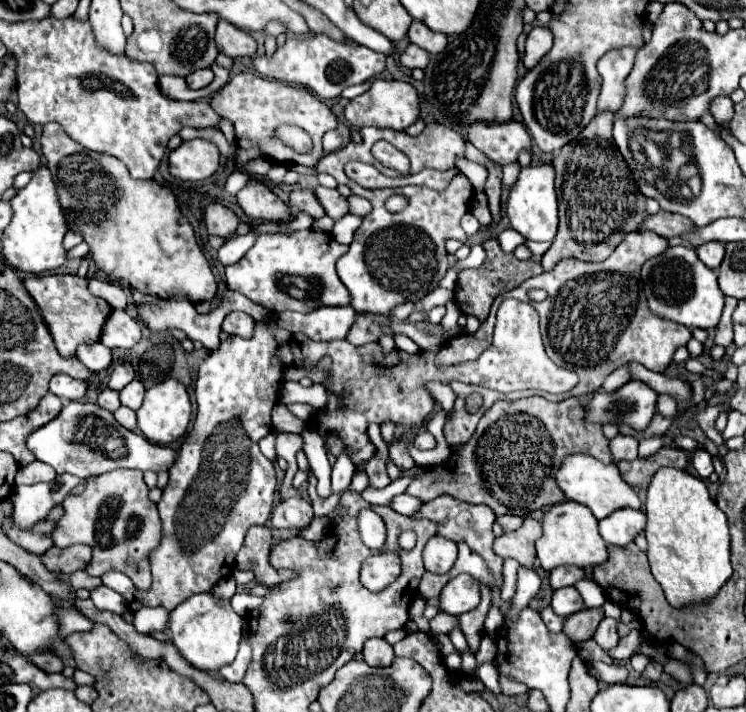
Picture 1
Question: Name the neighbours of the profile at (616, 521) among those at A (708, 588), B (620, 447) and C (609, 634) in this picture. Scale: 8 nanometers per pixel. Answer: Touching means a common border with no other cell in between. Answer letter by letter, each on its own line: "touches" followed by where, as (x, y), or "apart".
A: touches (646, 522)
B: apart
C: apart

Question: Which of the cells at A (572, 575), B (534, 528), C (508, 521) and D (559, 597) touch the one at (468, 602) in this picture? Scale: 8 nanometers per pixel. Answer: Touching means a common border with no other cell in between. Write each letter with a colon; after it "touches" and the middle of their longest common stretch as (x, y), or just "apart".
A: apart
B: apart
C: apart
D: apart

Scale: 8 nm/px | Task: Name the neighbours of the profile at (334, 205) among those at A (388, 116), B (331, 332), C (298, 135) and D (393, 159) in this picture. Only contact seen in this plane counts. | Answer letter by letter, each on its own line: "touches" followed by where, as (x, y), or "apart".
A: apart
B: apart
C: apart
D: apart

